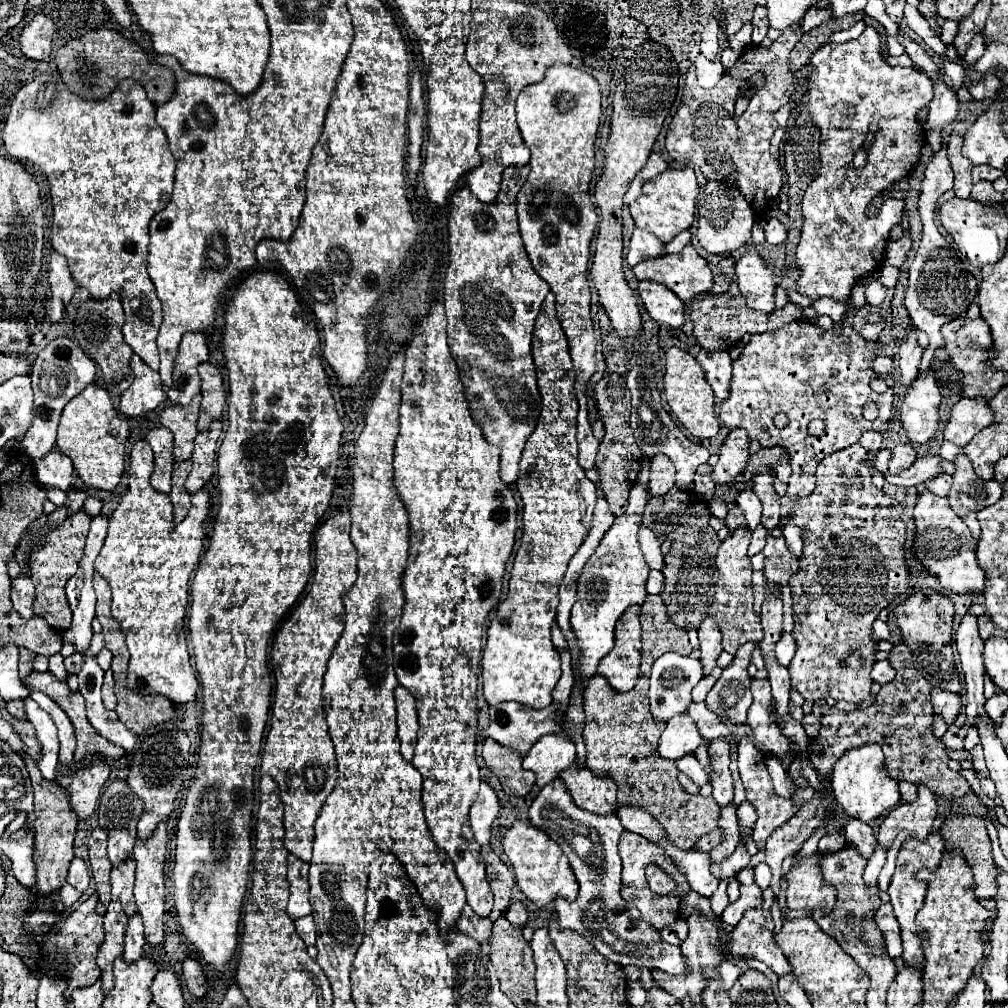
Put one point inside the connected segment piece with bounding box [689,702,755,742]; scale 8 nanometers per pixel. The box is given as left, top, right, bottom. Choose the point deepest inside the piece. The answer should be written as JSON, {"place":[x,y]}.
{"place":[710,726]}

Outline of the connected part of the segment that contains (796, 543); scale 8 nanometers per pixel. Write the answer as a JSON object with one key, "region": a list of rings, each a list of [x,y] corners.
{"region":[[[789,522],[789,524],[783,526],[783,538],[785,538],[787,548],[791,550],[791,554],[799,560],[803,556],[803,540],[801,540],[799,528],[793,522]]]}

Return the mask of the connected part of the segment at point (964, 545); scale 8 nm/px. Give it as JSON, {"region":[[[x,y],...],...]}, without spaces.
{"region":[[[923,490],[917,498],[913,518],[917,532],[911,552],[919,564],[939,580],[941,588],[953,594],[983,594],[985,574],[975,560],[975,540],[965,522],[949,508],[949,502],[929,490]]]}

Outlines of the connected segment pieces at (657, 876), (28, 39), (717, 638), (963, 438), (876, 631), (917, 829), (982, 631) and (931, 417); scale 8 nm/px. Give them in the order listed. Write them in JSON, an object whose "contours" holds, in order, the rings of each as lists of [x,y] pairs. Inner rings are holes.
{"contours":[[[[649,864],[647,882],[649,882],[649,888],[655,894],[669,894],[669,892],[673,892],[677,888],[677,882],[667,872],[663,872],[657,864]]],[[[37,12],[21,32],[21,50],[31,60],[49,60],[55,24],[43,12]]],[[[705,618],[697,632],[699,632],[699,642],[701,642],[701,658],[699,660],[703,664],[703,672],[711,674],[719,654],[723,652],[721,634],[719,634],[715,620],[711,620],[711,618]]],[[[977,396],[977,398],[961,398],[953,408],[951,408],[951,418],[945,426],[945,440],[965,446],[981,428],[993,422],[993,412],[987,406],[987,402]]],[[[877,618],[877,620],[873,622],[873,630],[871,630],[873,640],[889,640],[889,634],[891,634],[889,626]]],[[[919,786],[917,800],[911,804],[899,804],[889,812],[889,816],[881,822],[877,830],[877,844],[889,850],[899,832],[909,832],[911,838],[925,840],[931,832],[931,824],[937,814],[935,796],[929,792],[927,786]]],[[[979,616],[977,618],[977,624],[979,624],[979,636],[983,638],[983,640],[987,640],[989,636],[993,636],[995,634],[995,624],[991,622],[991,618],[989,616]]],[[[931,372],[919,374],[919,378],[907,390],[899,414],[903,422],[903,430],[907,432],[911,444],[921,446],[937,432],[939,402],[941,402],[941,394],[933,374]]]]}

